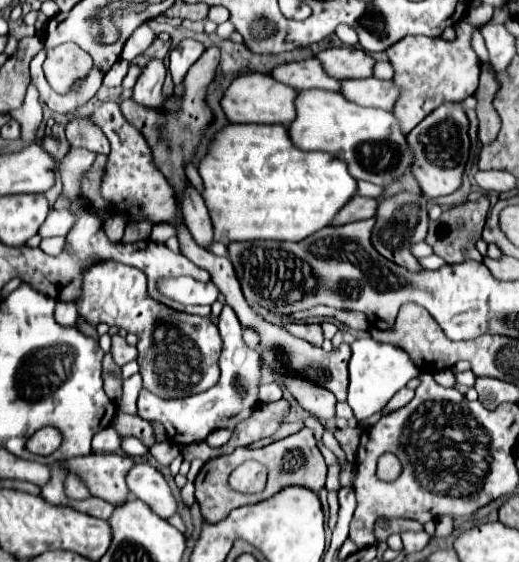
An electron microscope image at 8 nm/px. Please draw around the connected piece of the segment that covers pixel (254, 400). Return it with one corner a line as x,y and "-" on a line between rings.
229,305
223,307
217,325
219,325
219,331
223,337
223,353
219,359
221,379
211,391
191,395
185,399
163,401
163,399
147,393
145,389
141,389
141,395
137,401
139,417
163,423
167,429
167,439
173,441
175,445
179,445
179,443
189,445
189,443
205,441
207,435
217,431
217,429
233,431
235,425
249,419
251,413
259,405
259,383
261,383
261,357
259,357
259,353
245,345
245,341
241,337
241,323

